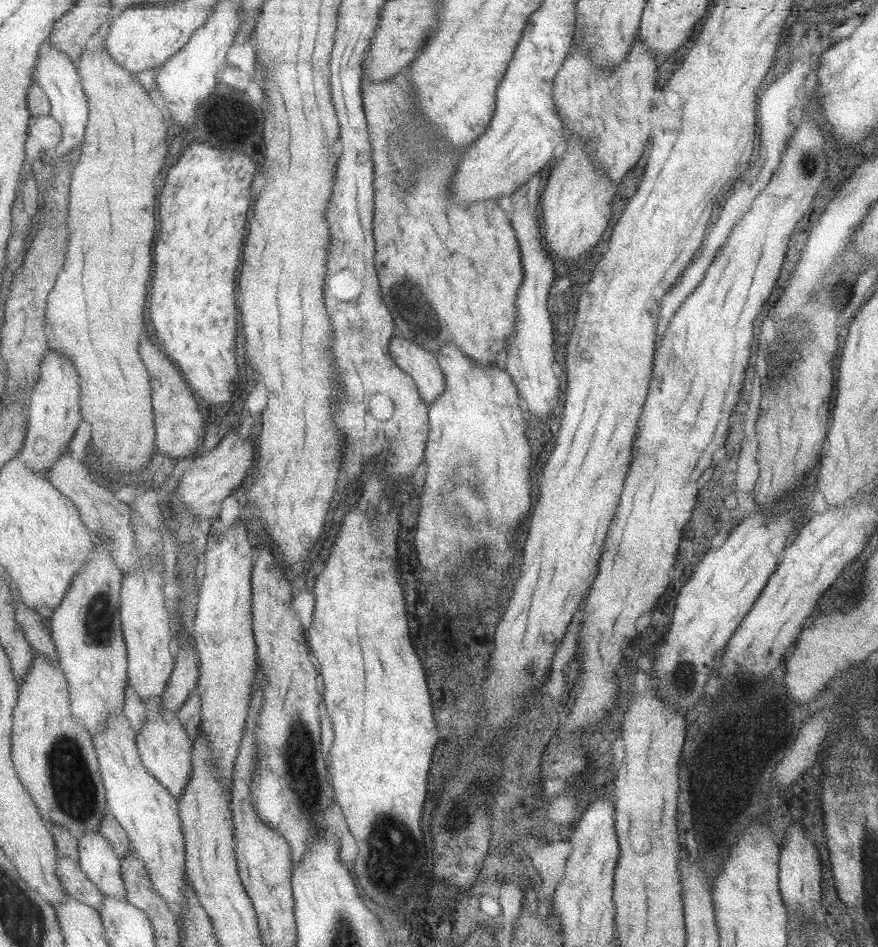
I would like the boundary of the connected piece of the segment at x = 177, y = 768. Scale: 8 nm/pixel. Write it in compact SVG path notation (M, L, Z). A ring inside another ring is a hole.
M151 696L141 701L146 705L146 721L137 737L141 758L149 772L152 772L153 776L156 776L180 801L192 775L194 742L189 740L189 734L181 724L179 714L175 711L166 711L162 696Z

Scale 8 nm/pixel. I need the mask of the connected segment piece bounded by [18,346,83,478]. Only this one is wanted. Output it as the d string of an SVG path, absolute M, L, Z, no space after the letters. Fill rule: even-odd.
M51 349L41 363L41 376L30 394L28 432L19 458L36 473L47 477L48 470L61 459L71 438L81 426L81 375L76 364L61 351Z

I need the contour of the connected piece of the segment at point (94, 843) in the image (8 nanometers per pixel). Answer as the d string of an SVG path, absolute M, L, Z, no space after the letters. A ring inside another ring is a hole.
M86 832L78 843L80 865L87 876L105 895L126 898L128 892L122 875L122 858L102 832Z

